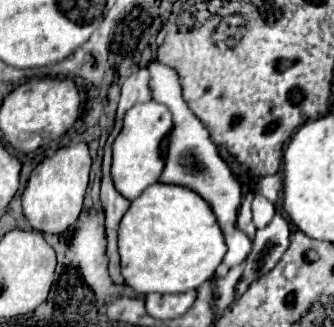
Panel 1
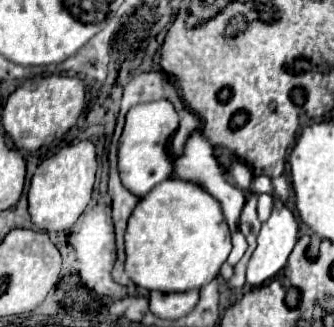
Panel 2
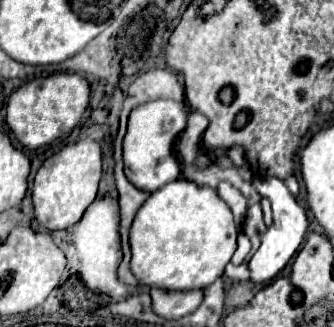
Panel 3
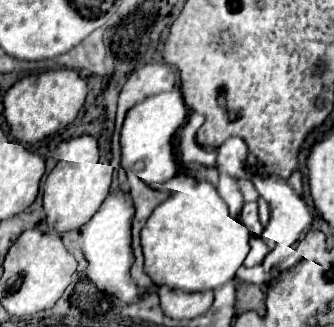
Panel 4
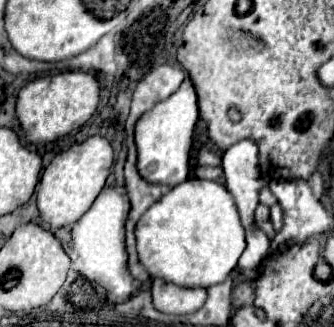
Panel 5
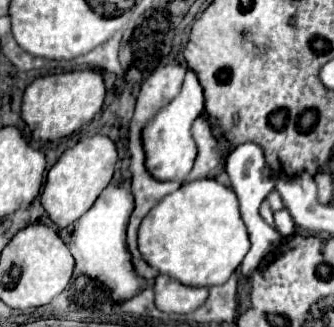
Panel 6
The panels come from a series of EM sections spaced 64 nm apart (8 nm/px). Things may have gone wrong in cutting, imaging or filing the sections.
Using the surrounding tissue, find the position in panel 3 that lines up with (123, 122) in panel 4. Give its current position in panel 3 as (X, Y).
(131, 125)

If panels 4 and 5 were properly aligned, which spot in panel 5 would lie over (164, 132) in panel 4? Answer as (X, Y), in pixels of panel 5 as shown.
(172, 135)

